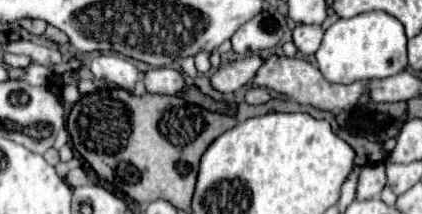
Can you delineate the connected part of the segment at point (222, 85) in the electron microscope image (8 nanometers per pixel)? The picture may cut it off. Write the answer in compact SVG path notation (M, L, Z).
M258 54L228 62L226 66L220 66L220 70L212 76L212 86L220 92L236 92L254 80L254 74L262 66L262 62L264 60Z

